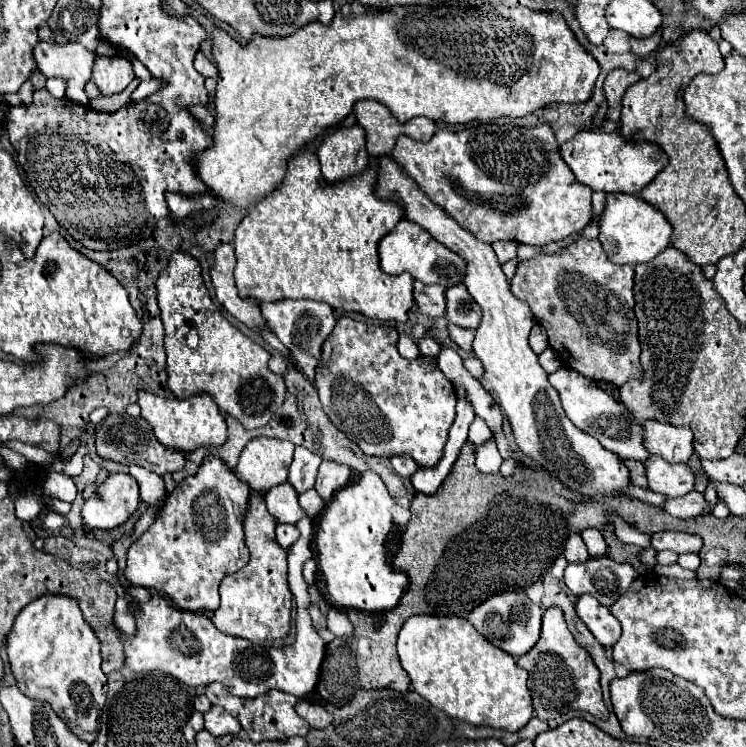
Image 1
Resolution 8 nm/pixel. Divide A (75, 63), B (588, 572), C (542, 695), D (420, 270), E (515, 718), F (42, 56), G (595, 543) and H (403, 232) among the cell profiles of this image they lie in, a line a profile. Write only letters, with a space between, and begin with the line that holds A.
A F
B
C
D H
E
G

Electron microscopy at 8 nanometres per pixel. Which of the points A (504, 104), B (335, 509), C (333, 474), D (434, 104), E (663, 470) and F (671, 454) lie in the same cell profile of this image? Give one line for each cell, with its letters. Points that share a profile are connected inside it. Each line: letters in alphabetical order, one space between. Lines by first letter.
A D
B
C
E
F

